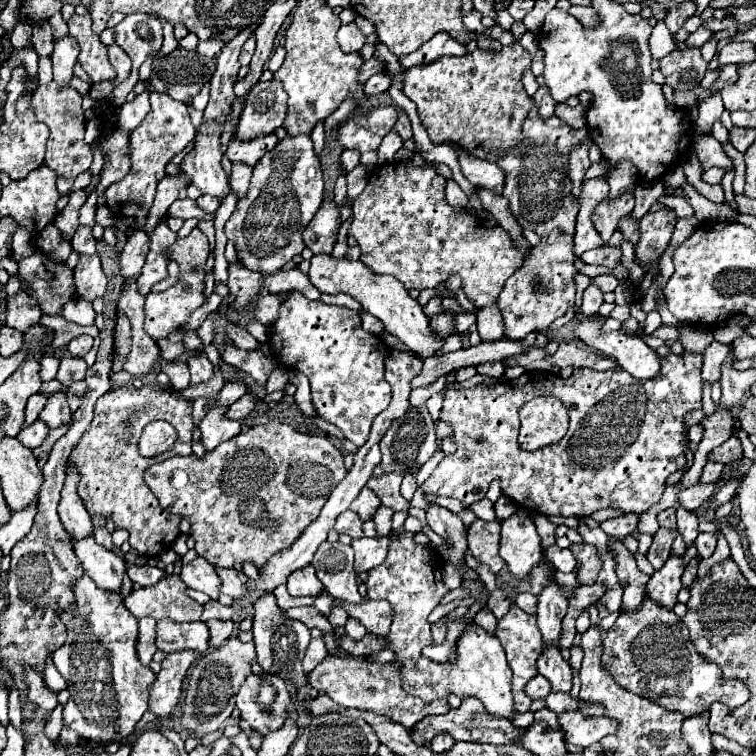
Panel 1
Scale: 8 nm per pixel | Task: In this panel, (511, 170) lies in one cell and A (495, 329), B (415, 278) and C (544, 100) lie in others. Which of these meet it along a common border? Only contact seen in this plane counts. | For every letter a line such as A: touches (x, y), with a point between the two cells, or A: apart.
A: touches (502, 317)
B: touches (508, 279)
C: touches (538, 111)

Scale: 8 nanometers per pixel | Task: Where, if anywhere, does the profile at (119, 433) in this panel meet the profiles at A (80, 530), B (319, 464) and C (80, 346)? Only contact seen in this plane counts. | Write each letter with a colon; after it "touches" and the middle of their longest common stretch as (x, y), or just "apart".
A: touches (77, 488)
B: touches (153, 492)
C: apart

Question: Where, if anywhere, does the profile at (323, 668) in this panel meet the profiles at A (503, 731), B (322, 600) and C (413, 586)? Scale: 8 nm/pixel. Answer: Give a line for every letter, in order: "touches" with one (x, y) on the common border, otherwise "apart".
A: touches (429, 715)
B: apart
C: touches (409, 692)

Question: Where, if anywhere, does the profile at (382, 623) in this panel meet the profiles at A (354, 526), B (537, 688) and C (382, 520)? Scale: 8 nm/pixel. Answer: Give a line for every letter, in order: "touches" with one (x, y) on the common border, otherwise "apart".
A: apart
B: apart
C: apart

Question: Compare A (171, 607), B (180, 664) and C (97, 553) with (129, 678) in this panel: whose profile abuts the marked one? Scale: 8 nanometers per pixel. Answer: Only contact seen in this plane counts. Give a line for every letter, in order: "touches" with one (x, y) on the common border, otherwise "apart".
A: touches (128, 609)
B: touches (149, 692)
C: touches (100, 586)

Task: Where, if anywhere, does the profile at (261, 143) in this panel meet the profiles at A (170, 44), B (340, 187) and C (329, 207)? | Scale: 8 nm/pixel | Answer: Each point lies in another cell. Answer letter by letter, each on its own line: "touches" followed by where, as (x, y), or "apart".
A: apart
B: apart
C: apart

